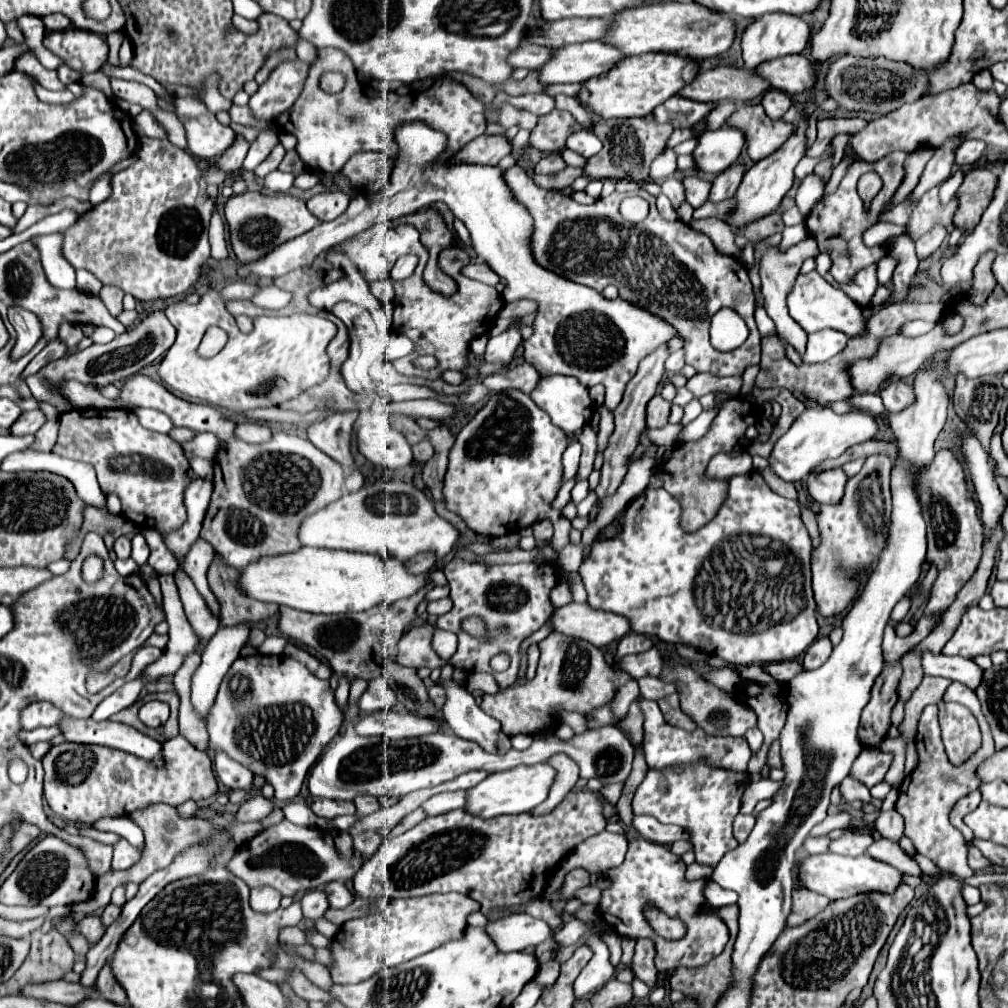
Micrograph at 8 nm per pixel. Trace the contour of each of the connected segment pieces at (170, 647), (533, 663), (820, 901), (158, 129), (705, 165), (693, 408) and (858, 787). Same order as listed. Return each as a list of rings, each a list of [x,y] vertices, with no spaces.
[[[160,575],[160,585],[162,585],[162,601],[164,601],[164,611],[166,611],[166,621],[170,625],[170,641],[162,653],[162,657],[148,665],[146,671],[142,673],[148,677],[162,677],[170,675],[170,671],[180,669],[184,663],[184,657],[190,653],[196,653],[200,645],[200,637],[194,633],[192,625],[184,617],[184,607],[174,583],[172,575]]]
[[[530,645],[530,649],[528,649],[528,671],[526,671],[526,679],[532,679],[532,677],[536,675],[538,657],[540,657],[540,649],[538,649],[538,645]]]
[[[794,889],[792,899],[794,899],[794,911],[792,911],[792,917],[788,919],[788,925],[792,925],[792,927],[806,923],[810,917],[820,913],[820,909],[826,909],[826,905],[830,905],[830,901],[832,901],[828,897],[822,897],[820,893],[808,891],[808,889]]]
[[[144,109],[140,115],[134,117],[134,123],[136,123],[136,131],[138,135],[142,137],[156,137],[156,139],[166,139],[166,131],[164,127],[154,119],[154,115]]]
[[[730,125],[718,131],[706,131],[698,137],[698,147],[694,151],[696,167],[706,173],[722,173],[728,165],[738,161],[744,145],[744,133]]]
[[[692,399],[686,407],[684,407],[684,417],[682,417],[682,425],[688,425],[690,421],[694,421],[698,415],[702,413],[702,405],[698,399]]]
[[[846,777],[846,781],[840,783],[840,793],[848,799],[848,801],[854,801],[854,799],[860,799],[864,805],[870,805],[872,803],[872,795],[868,791],[866,785],[854,781],[854,777]]]

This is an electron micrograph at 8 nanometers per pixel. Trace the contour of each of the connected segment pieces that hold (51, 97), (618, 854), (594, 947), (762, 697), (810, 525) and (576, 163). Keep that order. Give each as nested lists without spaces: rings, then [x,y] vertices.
[[[36,87],[36,95],[40,97],[40,101],[46,101],[46,103],[70,103],[70,101],[74,101],[72,93],[48,93],[40,87]]]
[[[604,831],[604,833],[598,833],[598,837],[594,835],[594,837],[586,839],[584,843],[580,843],[580,845],[574,849],[574,855],[570,855],[570,857],[556,867],[556,871],[554,871],[552,877],[548,879],[548,887],[546,887],[544,895],[548,897],[550,893],[556,893],[558,887],[562,885],[562,881],[564,881],[564,875],[570,870],[579,867],[586,869],[590,874],[605,874],[609,869],[619,866],[624,861],[626,852],[627,838],[624,834],[608,833],[608,831]]]
[[[598,933],[590,935],[586,939],[586,945],[594,953],[594,957],[588,961],[588,965],[576,977],[574,993],[576,993],[578,999],[588,995],[588,993],[594,993],[594,991],[602,989],[616,973],[616,967],[608,959],[608,947],[606,947],[604,939]]]
[[[772,681],[766,685],[758,683],[746,683],[746,693],[742,695],[744,705],[748,705],[758,715],[758,729],[764,733],[764,745],[758,751],[758,755],[750,761],[750,771],[758,771],[766,759],[770,745],[778,739],[786,715],[788,715],[788,703],[784,697],[784,689],[780,683]]]
[[[800,503],[802,505],[802,521],[804,521],[804,525],[806,525],[806,529],[808,529],[808,533],[812,535],[812,539],[818,539],[816,535],[816,515],[814,515],[814,511],[812,509],[808,509],[804,503]]]
[[[562,149],[560,155],[562,155],[562,159],[564,159],[568,165],[572,165],[572,167],[584,167],[584,163],[586,163],[586,159],[584,159],[582,155],[578,155],[578,153],[570,151],[570,149]]]

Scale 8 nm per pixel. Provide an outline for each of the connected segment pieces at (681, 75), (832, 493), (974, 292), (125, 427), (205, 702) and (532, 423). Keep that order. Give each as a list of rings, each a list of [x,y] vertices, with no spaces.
[[[646,53],[638,57],[624,57],[614,69],[610,69],[602,77],[594,77],[584,83],[580,93],[580,103],[590,107],[596,115],[604,119],[612,117],[646,117],[650,115],[662,101],[678,95],[684,85],[694,81],[700,73],[698,61],[690,61],[686,57],[674,57],[674,53]]]
[[[828,469],[820,473],[810,473],[806,479],[806,489],[810,497],[818,503],[838,503],[844,495],[844,485],[848,477],[844,475],[842,469]]]
[[[986,253],[980,257],[976,269],[974,269],[974,285],[972,289],[968,291],[968,301],[974,303],[974,305],[980,305],[986,301],[986,295],[992,293],[992,289],[996,287],[996,281],[994,281],[994,275],[990,271],[990,265],[992,265],[992,259],[994,259],[996,253]]]
[[[72,409],[60,417],[60,433],[58,445],[54,445],[54,453],[78,459],[94,465],[98,483],[104,493],[112,491],[122,501],[122,515],[136,525],[148,525],[162,533],[170,533],[186,523],[186,507],[184,507],[184,491],[186,485],[194,479],[188,461],[184,459],[182,449],[168,435],[150,431],[140,425],[138,417],[126,409]]]
[[[238,625],[230,629],[220,627],[216,635],[210,639],[214,643],[208,643],[204,647],[202,663],[198,671],[192,675],[192,697],[190,697],[196,713],[204,721],[208,717],[210,707],[214,705],[214,699],[224,675],[228,673],[232,663],[238,659],[238,653],[246,643],[248,633],[250,629],[246,629],[246,625]]]
[[[514,389],[492,393],[488,403],[458,433],[450,449],[450,463],[444,479],[444,497],[448,509],[458,513],[474,533],[484,537],[500,537],[514,531],[514,525],[534,525],[536,521],[552,519],[554,534],[550,544],[558,553],[550,563],[560,567],[559,554],[570,543],[572,525],[552,509],[552,501],[562,481],[562,453],[566,445],[568,441],[564,433],[552,425],[550,417],[528,395]]]

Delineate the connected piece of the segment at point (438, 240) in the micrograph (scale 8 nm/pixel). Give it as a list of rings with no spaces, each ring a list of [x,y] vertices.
[[[422,209],[416,213],[410,213],[406,217],[394,219],[388,225],[400,225],[400,223],[410,223],[420,231],[420,241],[426,245],[428,253],[440,253],[446,247],[454,245],[454,237],[444,223],[442,215],[436,209]]]

